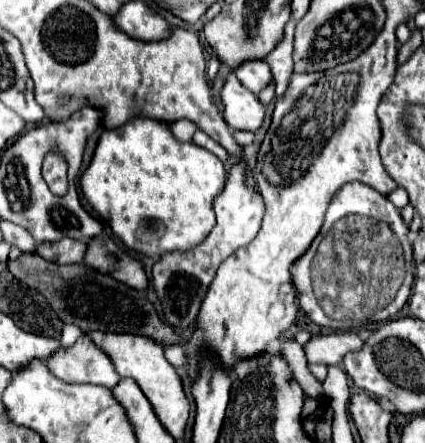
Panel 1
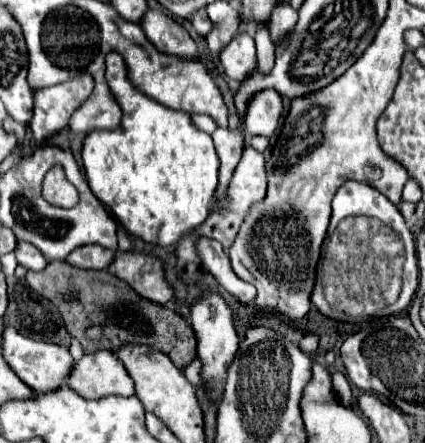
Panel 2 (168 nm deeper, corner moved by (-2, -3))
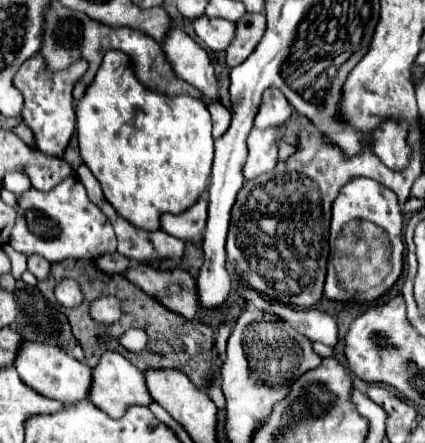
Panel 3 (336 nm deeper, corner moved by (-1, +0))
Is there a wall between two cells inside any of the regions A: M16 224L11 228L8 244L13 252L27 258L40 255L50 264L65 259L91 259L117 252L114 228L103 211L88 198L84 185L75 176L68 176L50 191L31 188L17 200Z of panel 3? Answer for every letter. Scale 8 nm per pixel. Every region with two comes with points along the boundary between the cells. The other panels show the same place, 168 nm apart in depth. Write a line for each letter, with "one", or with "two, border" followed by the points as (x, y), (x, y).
A: one

